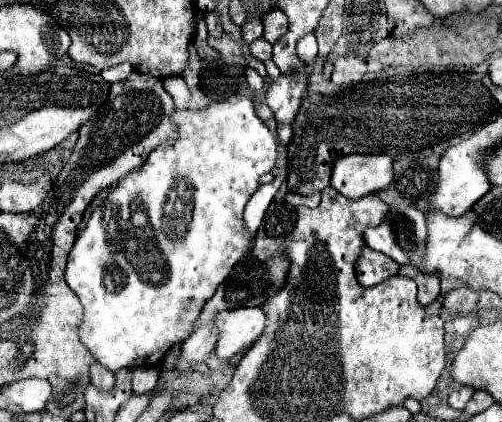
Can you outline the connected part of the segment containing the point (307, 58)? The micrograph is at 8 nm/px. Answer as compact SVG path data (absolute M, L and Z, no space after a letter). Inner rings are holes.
M314 33L306 34L300 42L298 42L298 56L302 62L314 62L316 54L318 54L318 46L316 46L316 36Z

